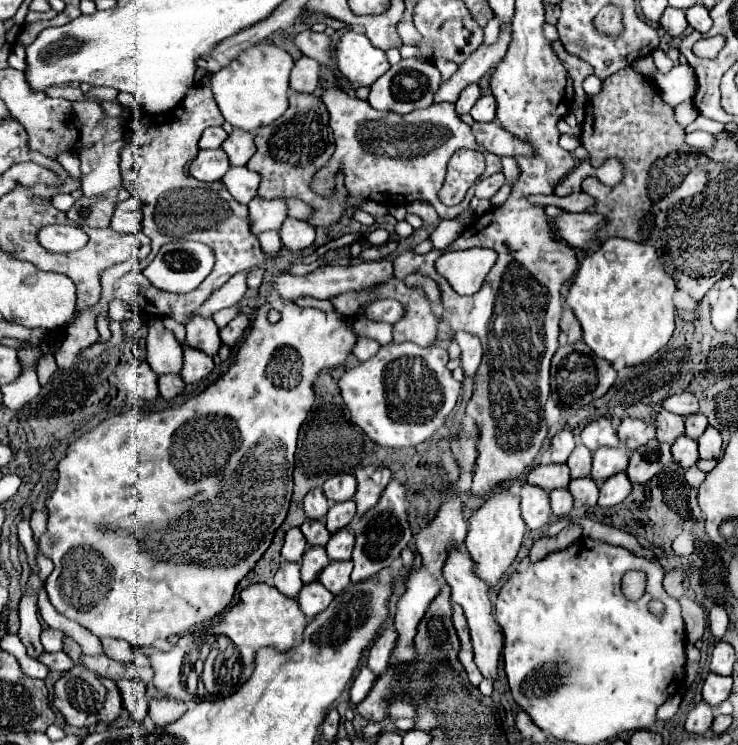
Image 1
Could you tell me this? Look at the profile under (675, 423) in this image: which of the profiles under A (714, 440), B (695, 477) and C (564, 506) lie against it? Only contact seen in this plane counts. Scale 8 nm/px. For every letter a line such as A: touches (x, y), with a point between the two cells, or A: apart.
A: apart
B: apart
C: apart

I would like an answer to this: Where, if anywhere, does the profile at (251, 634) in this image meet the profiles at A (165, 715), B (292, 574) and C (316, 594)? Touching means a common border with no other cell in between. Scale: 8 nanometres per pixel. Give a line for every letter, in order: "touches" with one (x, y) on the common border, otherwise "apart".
A: touches (183, 702)
B: touches (282, 593)
C: touches (301, 609)

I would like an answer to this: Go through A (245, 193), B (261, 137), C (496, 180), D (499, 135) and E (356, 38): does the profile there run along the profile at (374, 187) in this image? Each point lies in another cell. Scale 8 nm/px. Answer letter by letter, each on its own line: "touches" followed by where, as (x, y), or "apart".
A: apart
B: touches (328, 122)
C: touches (491, 175)
D: touches (482, 145)
E: touches (334, 61)

